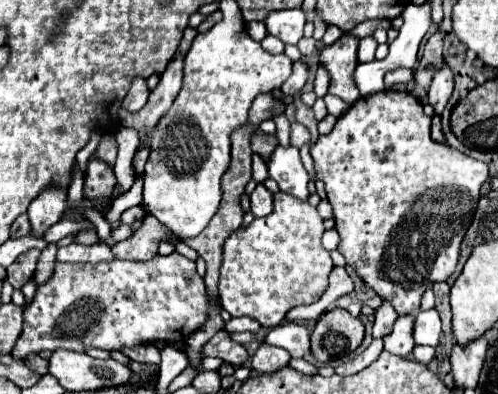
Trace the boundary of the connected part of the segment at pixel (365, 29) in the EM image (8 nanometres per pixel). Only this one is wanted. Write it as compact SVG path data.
M366 21L366 23L360 23L356 29L352 29L352 35L356 35L356 37L366 37L366 35L370 35L376 27L384 27L384 29L390 29L390 21L386 21L386 23L380 23L380 21Z

